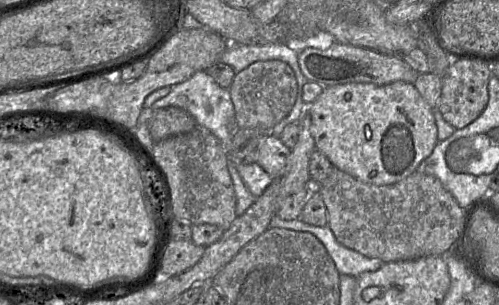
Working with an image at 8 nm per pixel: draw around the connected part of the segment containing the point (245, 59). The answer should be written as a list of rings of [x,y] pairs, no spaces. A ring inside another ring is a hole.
[[[286,43],[230,44],[219,59],[238,73],[257,61],[280,60],[293,70],[299,88],[308,82],[298,64],[298,52]]]

